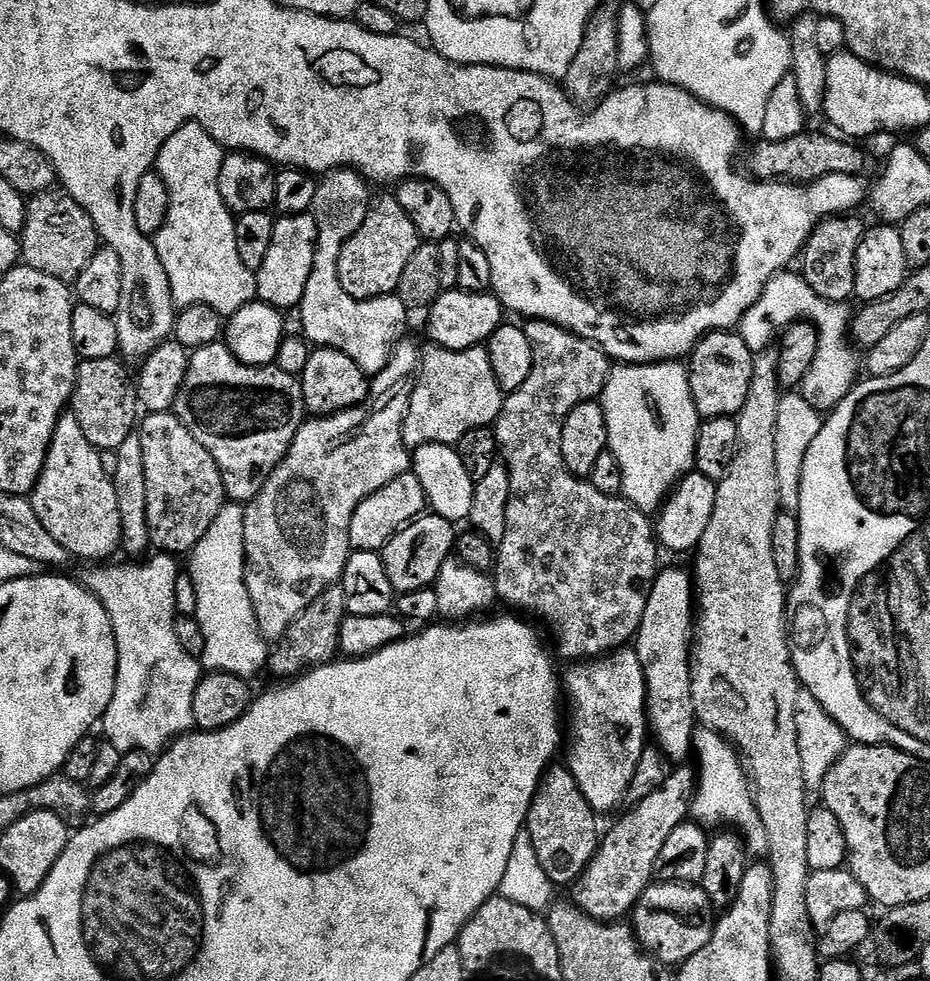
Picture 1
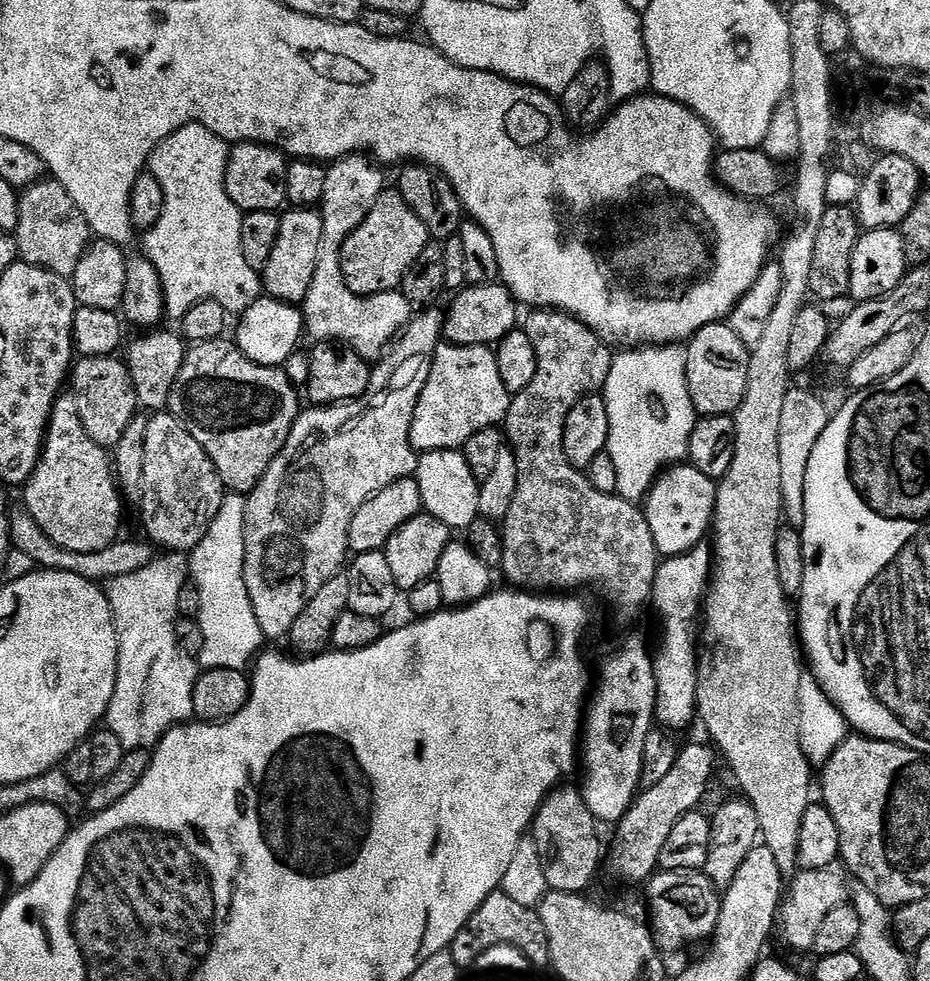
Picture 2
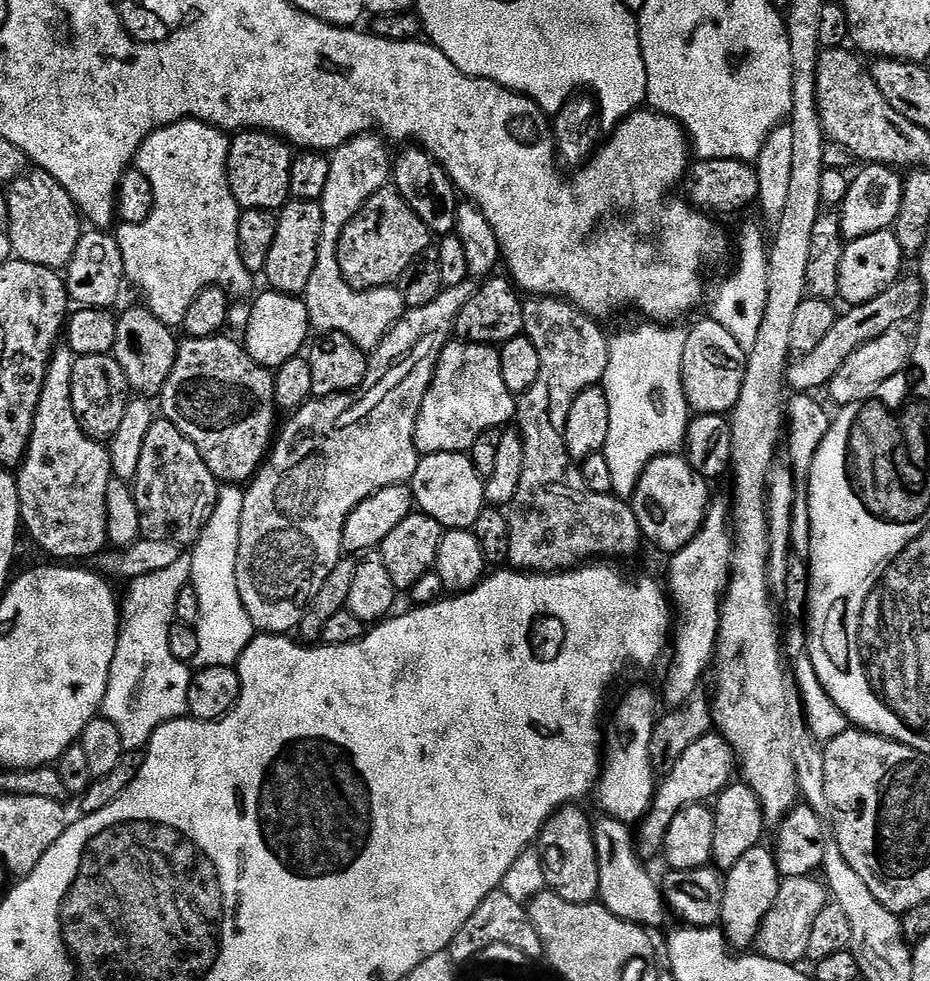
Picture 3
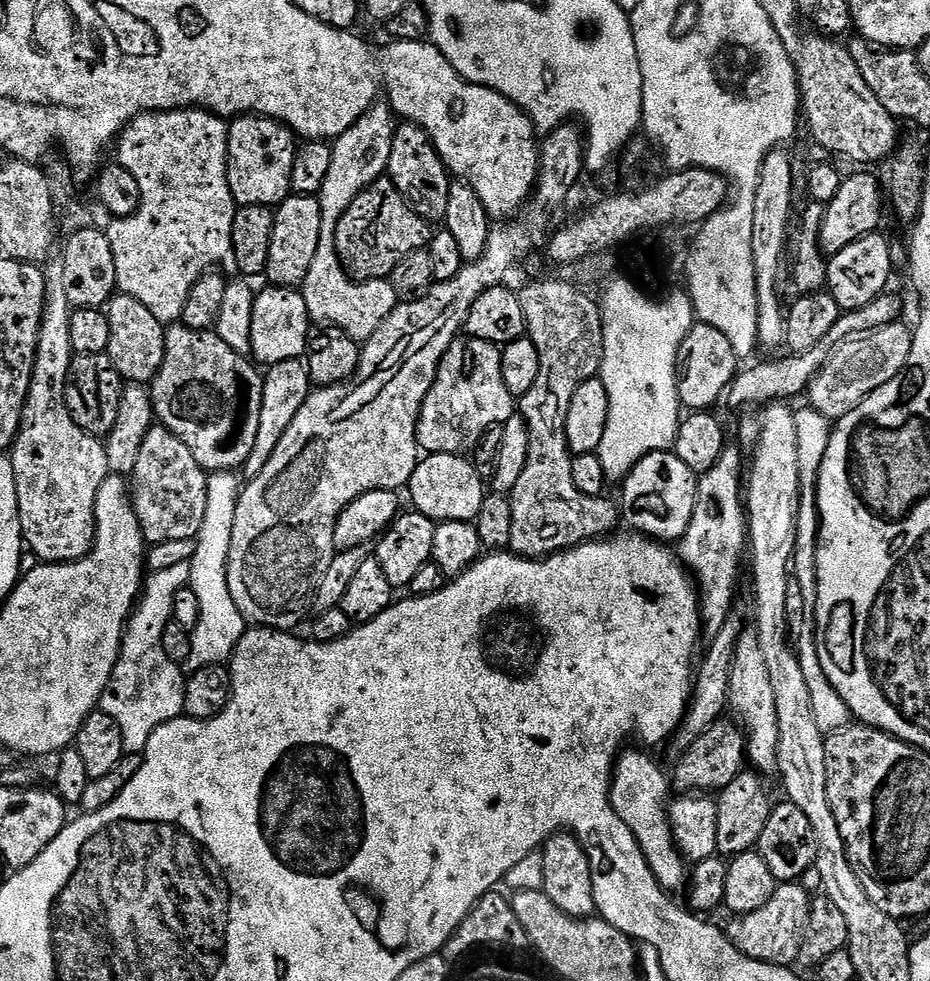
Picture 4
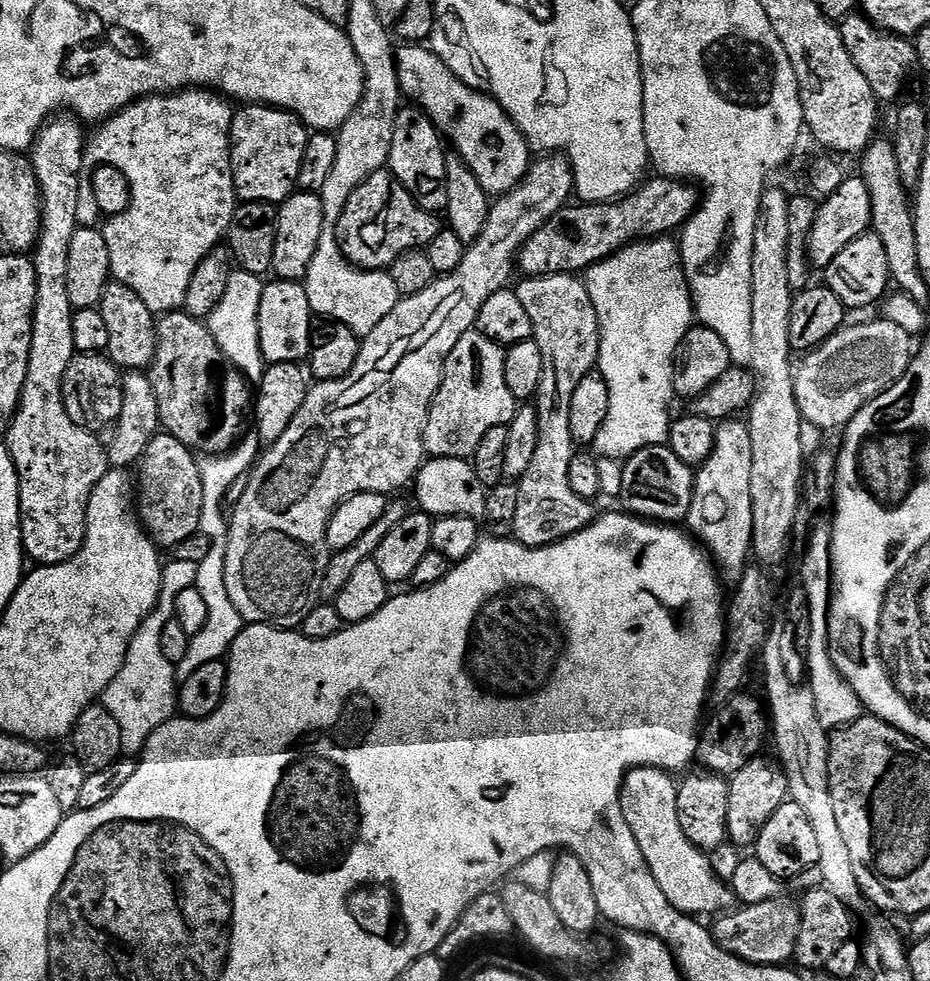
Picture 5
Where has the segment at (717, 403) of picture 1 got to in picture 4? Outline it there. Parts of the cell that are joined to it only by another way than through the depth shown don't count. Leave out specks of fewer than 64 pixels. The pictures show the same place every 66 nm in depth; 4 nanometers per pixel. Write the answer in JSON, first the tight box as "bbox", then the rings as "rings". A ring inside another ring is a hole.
{"bbox":[676,323,738,410],"rings":[[[695,323],[680,347],[676,359],[676,385],[681,405],[688,410],[712,410],[725,399],[738,371],[738,357],[729,339],[709,324]]]}

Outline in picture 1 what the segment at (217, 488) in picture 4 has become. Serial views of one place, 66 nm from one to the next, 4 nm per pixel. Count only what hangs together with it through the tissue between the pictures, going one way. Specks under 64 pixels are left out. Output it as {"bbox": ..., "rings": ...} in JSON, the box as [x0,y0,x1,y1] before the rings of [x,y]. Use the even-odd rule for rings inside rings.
{"bbox":[187,502,270,681],"rings":[[[228,502],[222,510],[218,510],[218,518],[214,518],[210,530],[192,547],[187,571],[190,573],[194,590],[197,594],[197,610],[195,618],[202,626],[202,635],[206,638],[206,650],[202,657],[205,669],[212,672],[225,672],[226,674],[240,676],[244,681],[251,681],[265,671],[270,655],[269,641],[265,640],[260,632],[258,618],[254,614],[254,606],[250,602],[250,590],[246,590],[244,577],[244,509],[240,502]]]}

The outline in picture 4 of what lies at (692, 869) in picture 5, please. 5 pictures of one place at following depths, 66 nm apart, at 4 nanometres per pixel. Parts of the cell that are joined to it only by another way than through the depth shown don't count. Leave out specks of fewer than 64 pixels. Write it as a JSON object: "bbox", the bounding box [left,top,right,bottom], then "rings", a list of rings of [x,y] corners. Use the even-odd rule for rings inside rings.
{"bbox":[608,751,690,890],"rings":[[[621,751],[610,777],[608,798],[618,818],[630,826],[640,849],[648,859],[654,878],[666,890],[683,889],[690,876],[690,868],[672,837],[672,821],[668,819],[670,807],[670,776],[663,772],[644,752]]]}

